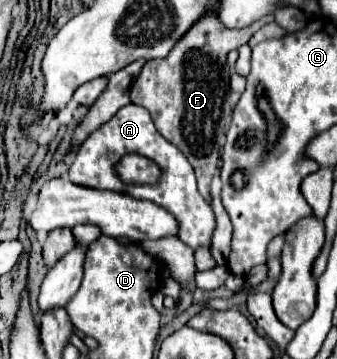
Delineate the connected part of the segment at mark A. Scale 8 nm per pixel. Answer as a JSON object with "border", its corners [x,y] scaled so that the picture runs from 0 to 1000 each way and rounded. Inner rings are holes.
{"border":[[[383,287],[383,292],[359,298],[318,343],[306,343],[294,359],[282,359],[228,409],[223,443],[217,443],[217,454],[205,465],[205,504],[228,510],[228,515],[252,515],[252,521],[371,532],[401,554],[442,554],[442,560],[478,571],[484,582],[496,582],[501,593],[513,593],[513,604],[531,621],[531,666],[543,677],[555,677],[573,694],[626,688],[632,643],[644,632],[638,593],[632,593],[626,571],[602,554],[591,526],[585,526],[573,465],[561,460],[549,432],[513,398],[501,398],[490,382],[472,376],[472,365],[454,354],[448,320],[436,315],[430,298],[407,298],[407,292]],[[389,421],[418,426],[418,432],[466,448],[466,460],[484,476],[472,510],[460,510],[460,515],[365,515],[347,499],[347,487],[335,476],[335,460],[371,426],[389,426]]]}

